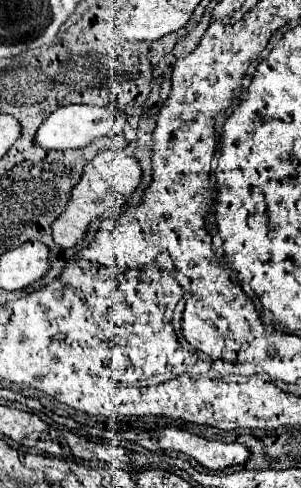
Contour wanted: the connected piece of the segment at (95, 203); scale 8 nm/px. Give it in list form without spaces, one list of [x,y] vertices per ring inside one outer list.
[[[105,149],[97,153],[87,163],[87,167],[83,167],[83,175],[79,183],[71,189],[71,199],[67,207],[51,223],[55,243],[63,249],[77,245],[77,241],[83,239],[83,233],[87,231],[91,221],[95,221],[99,215],[103,215],[111,207],[121,207],[129,199],[133,189],[139,185],[139,179],[141,179],[141,167],[137,159],[133,159],[129,153],[113,151],[113,149]]]

